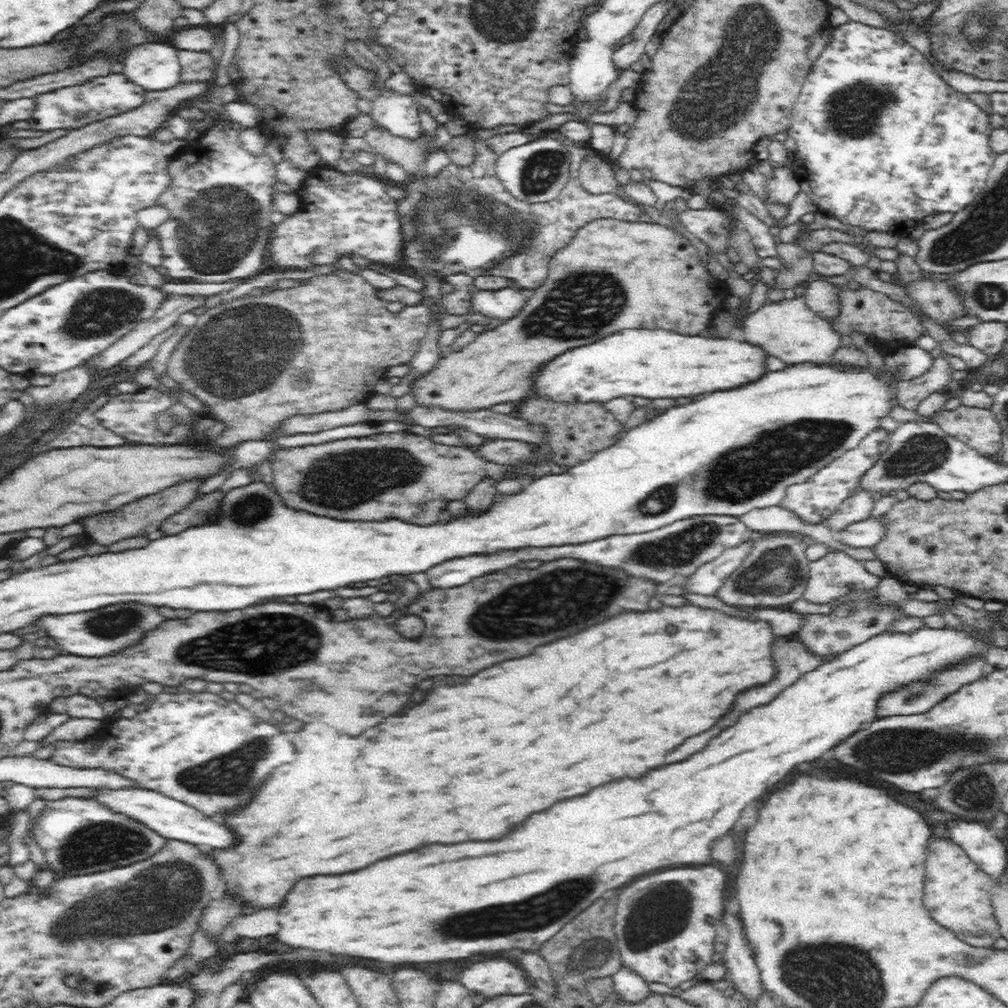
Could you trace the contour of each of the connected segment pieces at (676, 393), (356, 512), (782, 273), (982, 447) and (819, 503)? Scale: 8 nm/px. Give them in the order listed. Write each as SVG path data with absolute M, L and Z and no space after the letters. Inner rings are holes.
M624 330L598 340L596 344L582 346L578 350L566 352L566 356L550 362L538 372L537 382L531 389L533 396L548 395L557 401L600 401L608 402L612 398L640 396L656 398L691 398L698 394L709 395L712 392L728 392L736 388L748 387L768 374L770 353L762 345L740 342L730 338L712 338L687 336L684 333L657 330Z
M378 434L368 438L344 438L322 444L300 446L280 450L271 462L273 485L290 508L302 508L318 516L330 516L338 520L388 520L398 518L411 524L437 524L447 502L464 498L482 477L494 477L500 481L514 478L510 465L492 464L480 460L470 447L438 444L424 435ZM442 490L448 490L450 500L442 498Z
M795 243L776 245L777 256L781 262L773 280L773 288L778 290L793 289L795 285L807 283L813 270L811 254L795 246Z
M962 405L954 410L934 413L930 416L930 421L981 455L1001 453L1002 433L990 410Z
M881 426L871 430L854 448L844 452L840 458L830 462L822 470L818 470L810 480L806 480L804 484L792 484L786 490L785 499L782 500L780 505L796 511L796 514L804 521L808 521L809 524L825 522L834 514L834 510L839 507L843 500L846 500L860 489L860 482L863 480L862 476L879 460L880 444L886 446L889 438L890 432Z

